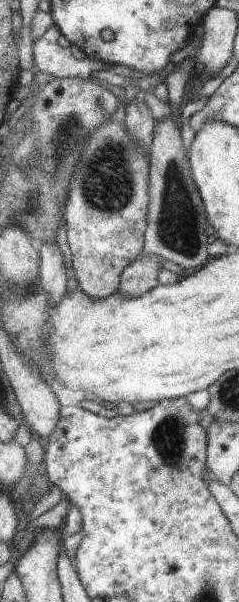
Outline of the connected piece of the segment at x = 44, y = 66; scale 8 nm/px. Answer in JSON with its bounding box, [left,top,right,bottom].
[34,24,110,79]

